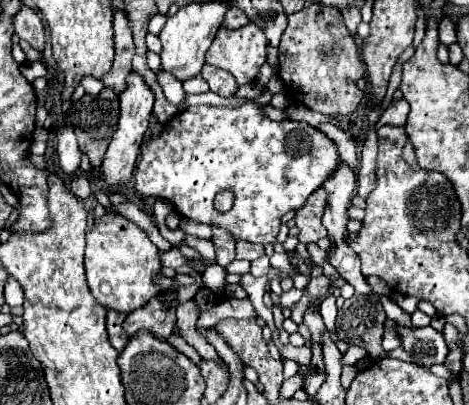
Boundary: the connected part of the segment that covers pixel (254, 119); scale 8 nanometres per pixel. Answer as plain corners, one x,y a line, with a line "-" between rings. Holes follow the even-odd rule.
245,101
241,107
213,107
199,105
189,107
169,119
161,133
151,137
141,147
141,159
135,169
135,189
147,197
169,201
175,211
191,221
205,225
219,225
229,229
235,241
251,241
267,245
275,241
279,233
279,221
287,211
299,209
307,197
321,187
321,183
337,169
339,151
335,143
315,127
303,121
271,121
263,105
255,101
-
229,189
235,193
233,215
223,215
215,211
213,199
219,191

